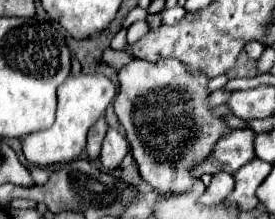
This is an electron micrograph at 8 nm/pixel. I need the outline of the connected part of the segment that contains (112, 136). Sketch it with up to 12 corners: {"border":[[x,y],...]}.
{"border":[[109,129],[99,153],[103,169],[117,169],[127,153],[127,139]]}

